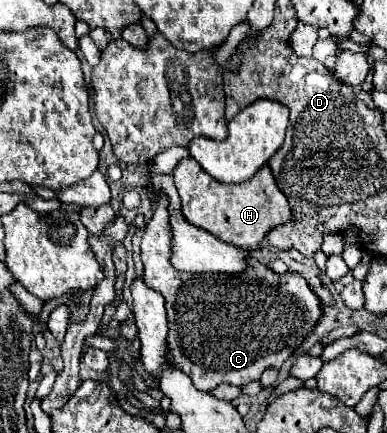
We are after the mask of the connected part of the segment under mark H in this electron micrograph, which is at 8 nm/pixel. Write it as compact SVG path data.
M186 157L176 165L172 177L178 195L182 199L184 217L192 225L202 227L220 241L236 245L240 249L248 249L248 251L256 249L270 229L288 223L288 219L292 217L288 199L276 187L274 175L268 165L264 165L252 179L242 181L240 185L236 183L228 185L210 177L194 157Z

